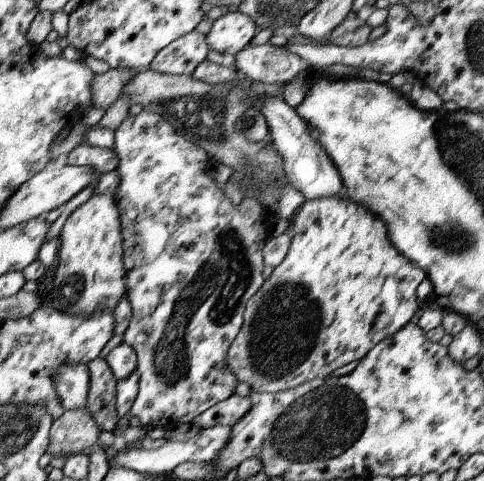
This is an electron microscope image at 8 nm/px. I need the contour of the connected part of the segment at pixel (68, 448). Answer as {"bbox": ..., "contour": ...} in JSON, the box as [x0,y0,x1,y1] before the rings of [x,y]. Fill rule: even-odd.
{"bbox":[46,408,101,456],"contour":[[[80,408],[65,410],[58,420],[53,420],[49,433],[46,454],[68,456],[88,452],[89,448],[99,443],[101,430],[88,409]]]}

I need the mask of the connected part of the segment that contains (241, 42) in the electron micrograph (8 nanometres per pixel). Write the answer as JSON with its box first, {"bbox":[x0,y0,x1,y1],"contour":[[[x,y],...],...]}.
{"bbox":[206,10,257,54],"contour":[[[238,10],[218,17],[206,35],[209,50],[220,54],[238,54],[257,33],[255,22]]]}

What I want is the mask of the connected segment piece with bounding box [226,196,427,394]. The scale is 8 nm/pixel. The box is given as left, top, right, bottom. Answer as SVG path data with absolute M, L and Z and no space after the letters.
M346 197L318 198L318 200L305 200L300 206L300 210L295 212L291 218L292 228L294 228L294 238L290 243L288 254L282 262L274 268L270 278L264 281L260 290L248 300L246 310L244 310L243 325L236 338L232 341L228 354L226 354L226 364L236 380L249 384L252 393L282 393L285 390L296 388L305 382L310 382L315 378L328 379L328 375L334 370L346 366L352 360L362 360L379 342L385 338L390 338L398 330L404 328L410 318L418 312L419 299L416 296L416 288L424 278L426 273L418 266L408 262L390 242L388 230L382 218L372 214L368 208L350 202Z

